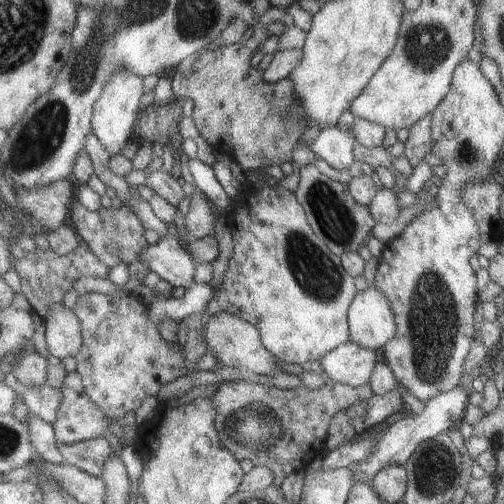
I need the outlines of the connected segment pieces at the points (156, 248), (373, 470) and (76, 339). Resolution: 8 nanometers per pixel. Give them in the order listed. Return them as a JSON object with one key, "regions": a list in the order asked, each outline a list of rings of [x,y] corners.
{"regions":[[[[171,226],[164,237],[141,252],[139,261],[145,262],[151,271],[155,271],[173,287],[181,286],[189,290],[195,284],[193,274],[198,264],[181,241],[177,228]]],[[[460,385],[456,386],[453,390],[448,390],[429,399],[427,408],[420,413],[409,414],[409,416],[392,423],[387,432],[381,436],[381,440],[377,442],[377,446],[373,448],[373,452],[367,456],[367,460],[353,466],[355,482],[372,483],[375,476],[383,468],[387,468],[389,464],[405,466],[422,442],[435,438],[442,432],[448,432],[449,428],[456,428],[459,422],[464,420],[465,407],[468,404],[467,396],[465,388],[461,388]]],[[[55,304],[45,319],[45,340],[51,356],[60,360],[75,357],[84,344],[84,333],[82,332],[81,320],[74,310],[65,307],[63,304]]]]}

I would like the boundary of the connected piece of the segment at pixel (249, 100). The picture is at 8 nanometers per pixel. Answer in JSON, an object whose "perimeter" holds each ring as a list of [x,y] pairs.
{"perimeter":[[[257,23],[253,26],[253,33],[250,38],[247,38],[239,43],[235,43],[232,45],[227,45],[219,48],[206,48],[202,51],[199,51],[191,56],[188,56],[187,59],[180,62],[175,70],[175,76],[173,77],[172,87],[174,92],[175,99],[184,99],[184,98],[192,98],[194,100],[194,111],[192,119],[200,136],[211,146],[211,148],[216,152],[221,152],[222,154],[227,154],[232,160],[235,160],[242,169],[244,170],[253,170],[253,171],[263,171],[264,168],[269,166],[273,166],[273,164],[277,164],[277,166],[281,166],[281,164],[285,162],[292,162],[292,154],[293,148],[295,146],[304,144],[302,143],[300,136],[303,134],[304,130],[309,128],[309,118],[305,116],[305,110],[301,108],[301,104],[299,104],[299,100],[297,100],[297,96],[295,96],[295,86],[293,86],[293,82],[291,82],[291,78],[287,77],[283,80],[280,80],[276,83],[269,83],[264,79],[264,70],[261,70],[257,67],[254,67],[251,64],[252,56],[255,54],[257,48],[260,48],[262,43],[267,40],[271,36],[271,32],[266,30],[263,24]]]}

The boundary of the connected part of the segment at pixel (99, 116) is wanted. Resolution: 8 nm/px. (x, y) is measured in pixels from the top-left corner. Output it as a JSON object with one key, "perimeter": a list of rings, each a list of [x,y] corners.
{"perimeter":[[[119,70],[117,74],[111,76],[100,100],[97,100],[92,118],[92,132],[112,155],[121,153],[124,150],[123,146],[133,135],[133,126],[140,114],[137,110],[143,94],[146,94],[144,82],[145,76],[135,76],[129,74],[127,70]]]}

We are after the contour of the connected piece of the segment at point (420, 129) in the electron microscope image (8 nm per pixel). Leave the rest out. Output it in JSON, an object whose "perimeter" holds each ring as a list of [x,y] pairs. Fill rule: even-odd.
{"perimeter":[[[429,114],[408,129],[404,155],[411,161],[413,168],[429,161],[433,152],[432,120],[433,114]]]}

